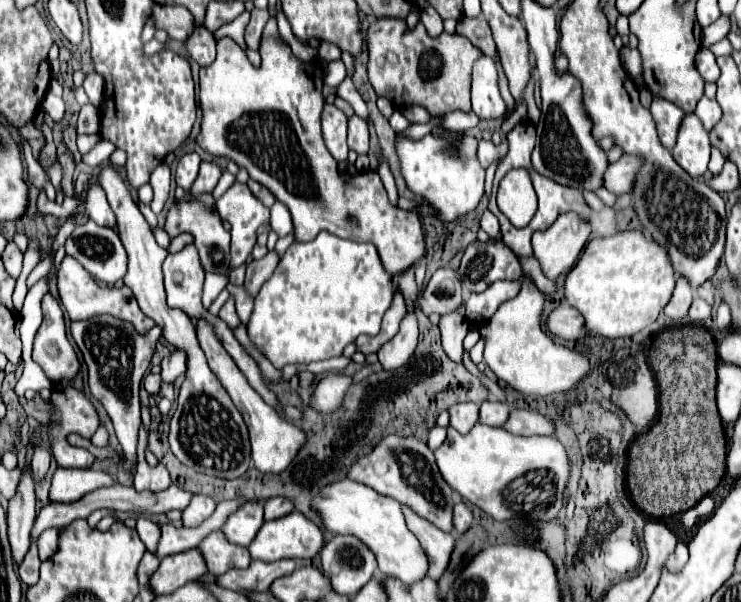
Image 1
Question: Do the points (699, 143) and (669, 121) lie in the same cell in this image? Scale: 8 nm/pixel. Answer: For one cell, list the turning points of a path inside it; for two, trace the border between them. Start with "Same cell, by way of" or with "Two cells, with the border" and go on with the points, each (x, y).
Two cells, with the border (671, 150), (676, 146), (680, 125), (682, 124), (682, 121), (684, 120), (684, 117), (687, 114)

